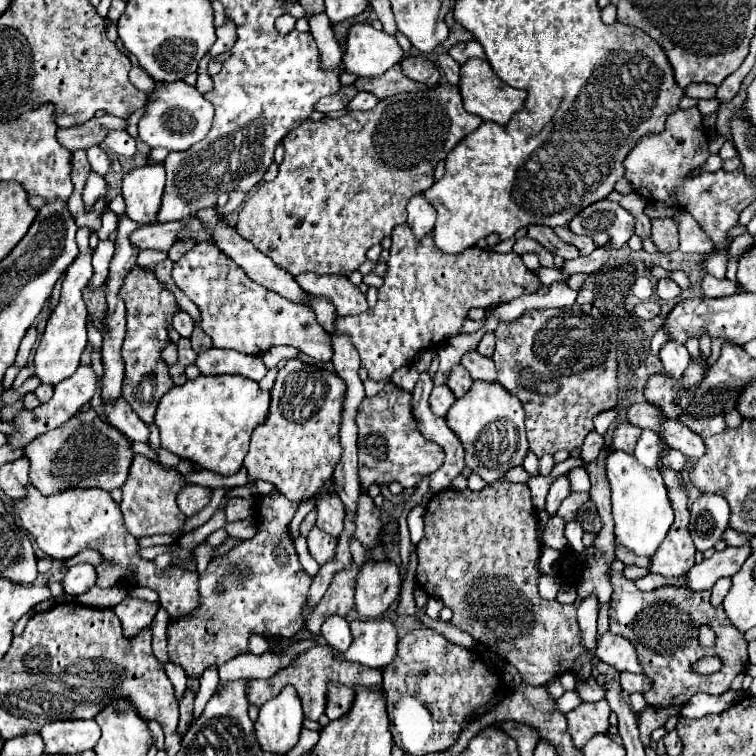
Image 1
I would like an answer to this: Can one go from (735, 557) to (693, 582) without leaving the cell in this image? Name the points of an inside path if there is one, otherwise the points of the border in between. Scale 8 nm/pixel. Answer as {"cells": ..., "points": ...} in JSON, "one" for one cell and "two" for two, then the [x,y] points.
{"cells":"one","points":[[730,559]]}

